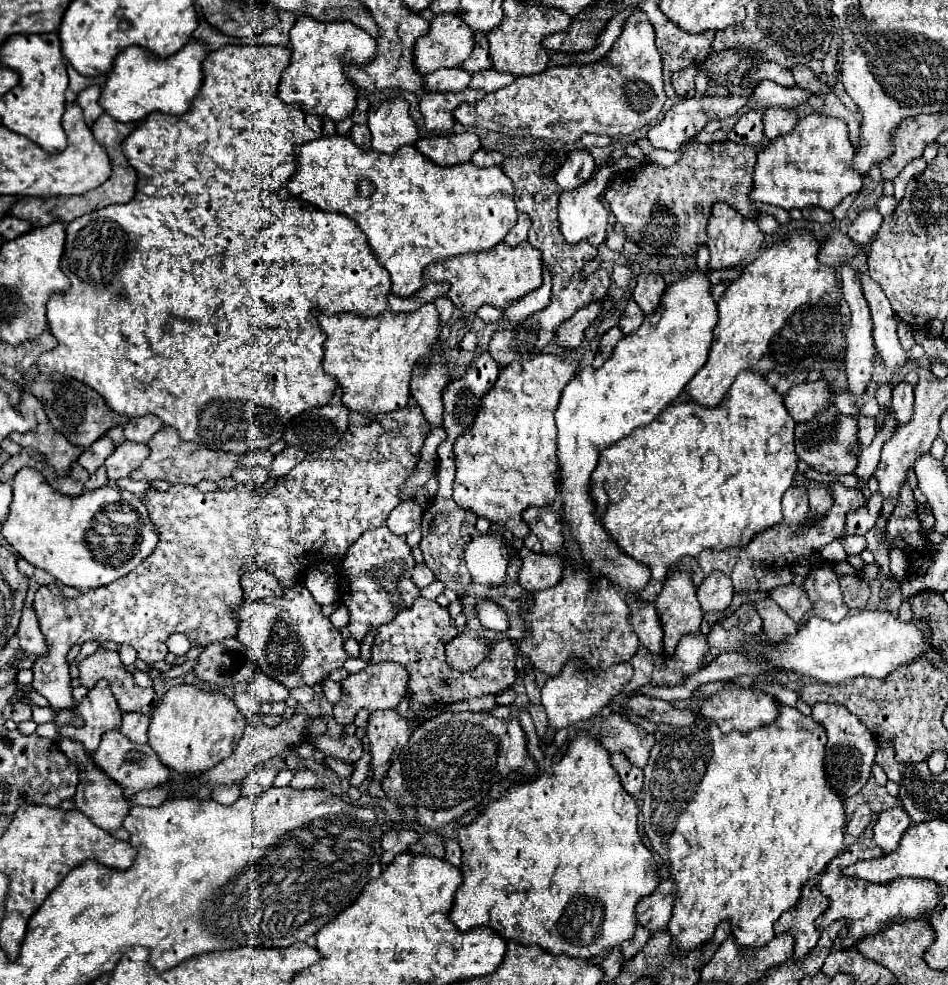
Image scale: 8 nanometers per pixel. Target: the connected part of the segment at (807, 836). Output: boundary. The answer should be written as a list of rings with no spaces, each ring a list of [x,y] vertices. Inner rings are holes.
[[[781,704],[777,722],[753,730],[753,734],[723,734],[717,726],[699,718],[695,726],[675,728],[671,748],[649,758],[641,806],[643,830],[653,850],[669,862],[669,878],[677,886],[667,928],[673,946],[695,950],[707,944],[723,920],[731,924],[737,946],[765,946],[775,936],[773,924],[779,916],[797,906],[803,884],[843,850],[845,808],[843,800],[825,782],[823,754],[821,726],[797,708]]]

